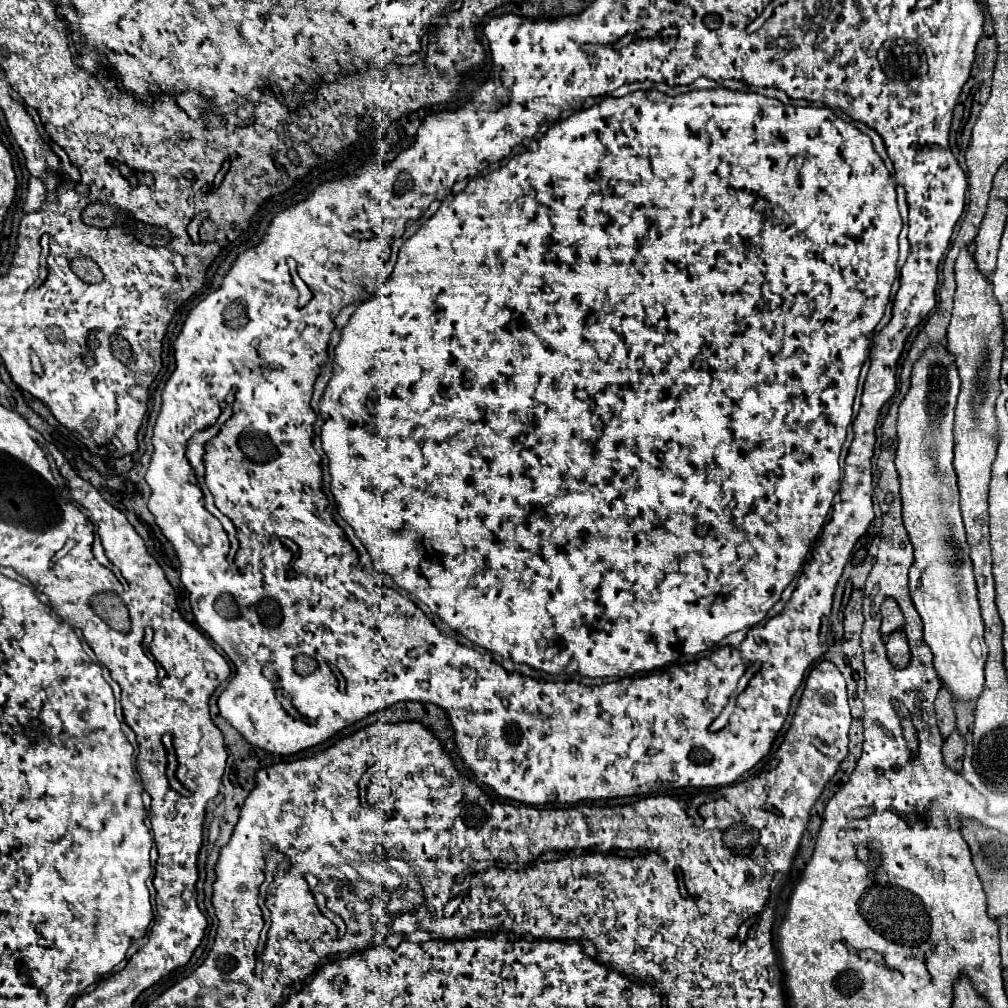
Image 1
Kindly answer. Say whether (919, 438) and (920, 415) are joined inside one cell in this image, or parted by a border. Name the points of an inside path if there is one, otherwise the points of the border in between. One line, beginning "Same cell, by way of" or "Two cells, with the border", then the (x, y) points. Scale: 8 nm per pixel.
Same cell, by way of (913, 426)

